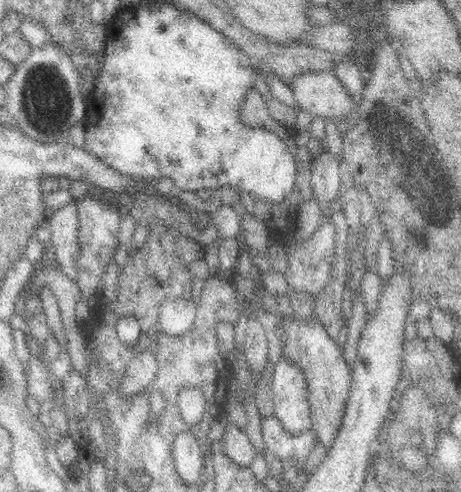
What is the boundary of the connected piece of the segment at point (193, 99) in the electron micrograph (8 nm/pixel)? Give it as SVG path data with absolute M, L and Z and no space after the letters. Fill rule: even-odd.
M170 1L157 7L122 7L116 18L114 36L108 38L105 44L106 61L100 71L101 77L96 79L93 92L100 94L100 108L90 106L88 120L84 120L85 142L83 149L100 159L108 168L119 172L123 176L130 176L139 179L154 179L158 182L160 178L172 178L175 190L193 192L196 194L212 192L223 186L230 186L238 191L245 192L254 197L258 202L274 205L282 204L288 200L288 196L294 190L296 184L296 163L295 158L285 141L274 131L249 127L239 119L237 108L244 100L245 94L252 89L253 66L250 65L248 56L234 47L234 44L225 36L216 32L210 25L202 22L199 18L190 13L184 13L174 7Z

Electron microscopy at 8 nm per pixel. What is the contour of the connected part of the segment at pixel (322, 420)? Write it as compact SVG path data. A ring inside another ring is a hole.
M282 316L277 322L280 340L280 350L286 360L289 360L304 376L308 388L309 404L311 407L311 420L316 438L327 448L330 448L332 440L335 440L336 432L342 424L344 408L348 402L350 382L352 382L352 370L346 366L342 358L342 349L334 343L334 339L328 336L324 327L315 317L299 319Z

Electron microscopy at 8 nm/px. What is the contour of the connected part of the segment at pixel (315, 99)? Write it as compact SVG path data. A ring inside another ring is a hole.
M333 69L299 74L289 87L298 110L306 110L314 117L331 117L337 121L353 105Z

